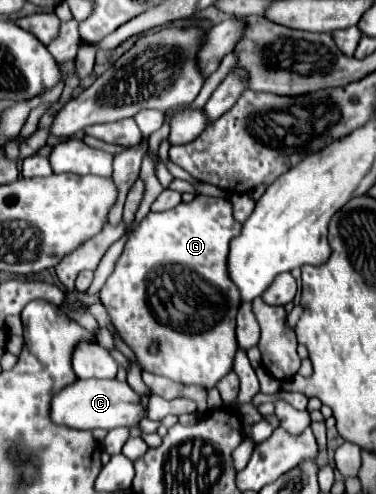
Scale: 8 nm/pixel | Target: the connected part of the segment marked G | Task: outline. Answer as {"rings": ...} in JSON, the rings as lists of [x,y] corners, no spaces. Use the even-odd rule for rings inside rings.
{"rings":[[[198,194],[192,202],[180,202],[172,210],[150,212],[136,232],[128,238],[114,272],[100,290],[100,300],[106,306],[122,340],[134,350],[140,366],[146,372],[166,376],[182,384],[198,384],[214,388],[216,382],[232,372],[236,344],[236,312],[240,306],[238,288],[226,278],[228,244],[240,232],[242,224],[232,218],[228,198]]]}

